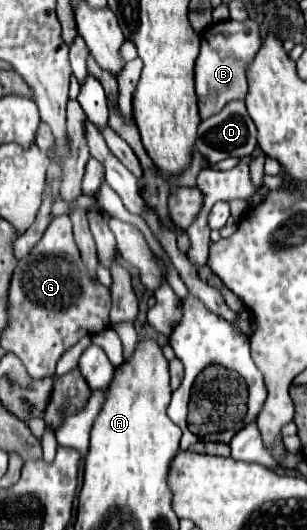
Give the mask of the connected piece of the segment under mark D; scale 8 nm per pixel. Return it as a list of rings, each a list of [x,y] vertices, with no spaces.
[[[241,100],[229,102],[219,114],[203,120],[199,124],[199,138],[197,138],[195,146],[211,164],[217,164],[219,160],[229,158],[229,156],[237,156],[237,158],[251,156],[253,150],[257,148],[257,128],[247,114],[245,102],[241,102]]]

